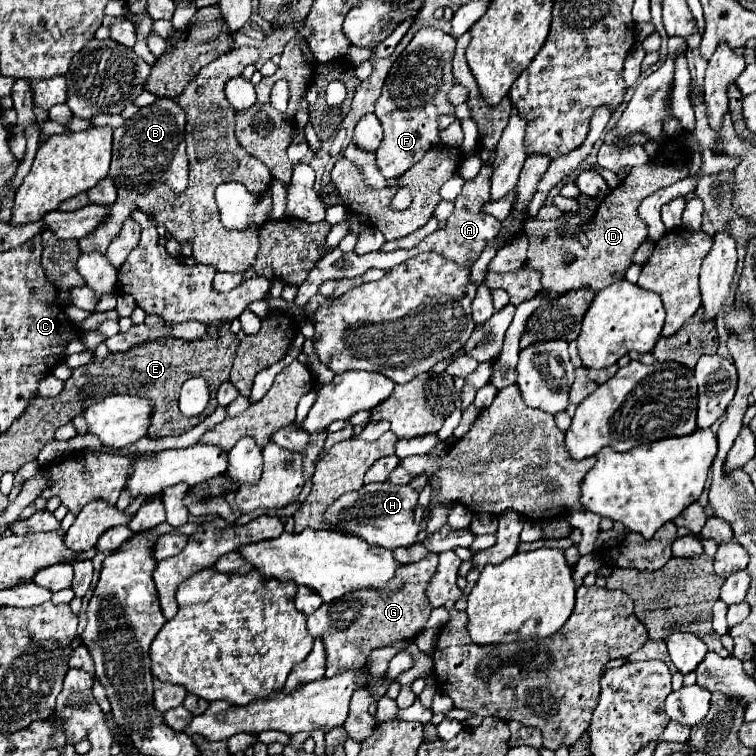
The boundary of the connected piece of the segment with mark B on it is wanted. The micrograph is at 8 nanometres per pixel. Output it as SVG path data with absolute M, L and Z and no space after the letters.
M159 97L151 107L143 107L135 117L127 119L123 127L117 127L113 131L113 161L109 175L113 175L113 181L117 183L117 201L113 203L109 219L101 227L93 231L93 235L79 239L81 253L105 253L113 237L121 231L123 219L127 219L137 207L137 195L151 191L157 185L169 185L175 193L181 193L187 187L187 173L189 169L185 155L185 113L177 105L177 101Z

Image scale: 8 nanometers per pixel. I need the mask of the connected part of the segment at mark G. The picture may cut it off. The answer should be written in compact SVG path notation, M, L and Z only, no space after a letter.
M429 553L423 561L401 565L397 579L393 579L393 591L355 591L337 599L337 603L323 603L315 613L309 615L307 627L313 637L321 637L327 649L327 671L325 677L339 673L341 669L365 667L367 657L373 649L393 645L395 641L413 639L429 619L431 607L425 599L425 587L429 577L437 569L437 553Z

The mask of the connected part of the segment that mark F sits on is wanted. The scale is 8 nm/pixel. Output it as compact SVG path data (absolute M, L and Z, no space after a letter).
M423 27L407 49L399 55L377 99L375 115L383 125L385 137L377 149L377 165L387 179L401 177L435 145L439 145L439 115L453 115L455 107L447 101L449 89L455 85L451 75L451 59L455 53L455 39L433 27Z

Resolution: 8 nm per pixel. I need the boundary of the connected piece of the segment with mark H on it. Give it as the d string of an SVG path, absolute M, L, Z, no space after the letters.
M371 483L365 485L357 493L345 493L337 503L329 507L325 519L341 533L347 535L361 535L371 545L383 549L397 549L397 547L411 547L417 543L417 535L421 525L415 523L413 511L417 505L419 493L411 485L393 485L393 483Z

